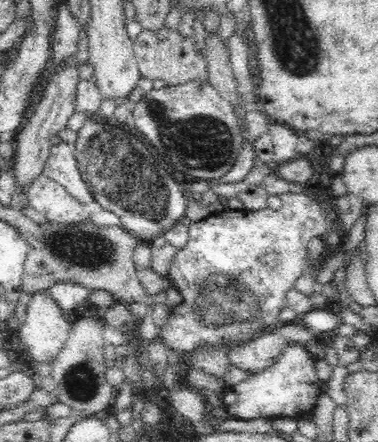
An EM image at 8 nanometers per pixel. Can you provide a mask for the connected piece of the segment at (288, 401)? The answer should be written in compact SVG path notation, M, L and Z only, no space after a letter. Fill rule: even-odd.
M288 343L277 359L272 368L258 374L251 373L241 383L223 388L220 397L228 416L244 420L264 417L270 422L274 417L299 420L312 413L323 389L323 379L316 372L315 358L305 346ZM269 415L272 415L270 419Z

